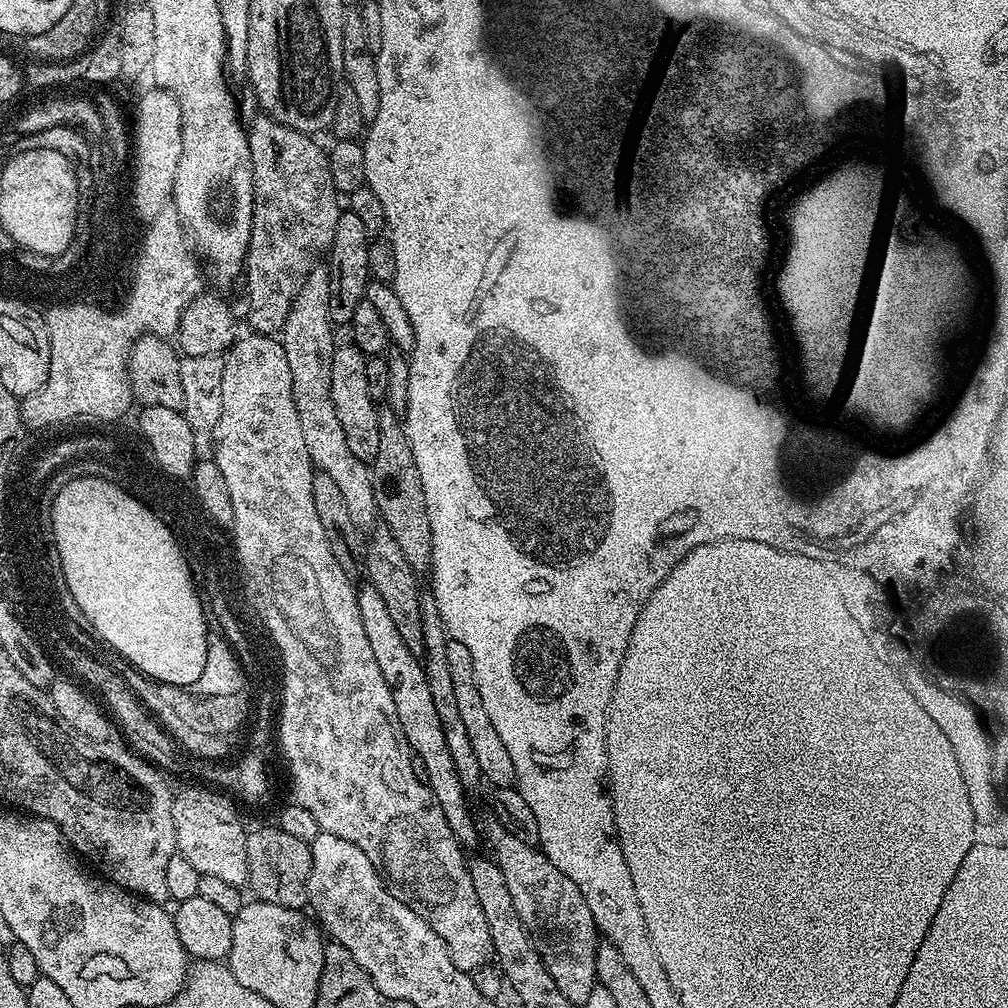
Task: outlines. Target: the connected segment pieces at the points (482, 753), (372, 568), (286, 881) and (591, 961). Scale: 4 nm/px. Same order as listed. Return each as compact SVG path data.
M449 639L446 646L446 662L450 666L450 679L454 682L454 695L458 702L458 711L466 726L470 746L476 755L481 777L485 781L489 780L489 785L497 788L509 787L516 779L514 762L510 759L510 754L506 751L506 745L502 743L498 730L494 730L490 717L486 715L486 706L482 706L482 694L478 694L478 682L474 678L474 658L470 658L470 650L466 650L466 646L462 646L462 642Z
M376 526L371 529L364 546L363 571L366 573L367 583L382 594L382 599L386 602L386 607L390 613L390 619L394 621L398 629L398 635L406 641L406 646L415 656L424 656L424 639L422 638L422 616L420 610L420 598L422 589L416 585L417 577L412 571L412 567L402 555L402 550L398 547L398 542L394 542L394 534L383 526Z
M278 826L251 829L246 838L246 862L247 887L256 891L256 900L287 908L303 909L307 905L308 879L312 865L312 849L309 844L286 834L286 830Z
M488 818L485 824L483 821L482 832L492 843L491 859L495 860L502 874L506 874L506 887L510 890L510 898L514 898L514 910L518 910L518 918L522 918L524 927L534 937L542 962L550 978L554 978L554 986L566 994L571 1004L582 1006L586 998L590 998L590 990L598 984L598 929L590 906L586 906L586 898L582 898L582 890L578 890L558 866L550 863L539 847L514 838L514 834L507 832L495 818Z

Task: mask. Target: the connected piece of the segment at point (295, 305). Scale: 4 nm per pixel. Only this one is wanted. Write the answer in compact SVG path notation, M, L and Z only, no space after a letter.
M317 266L309 270L290 306L290 314L282 329L282 343L286 350L286 362L290 362L292 397L298 410L298 423L302 426L306 450L313 465L319 471L330 474L330 479L337 484L354 526L368 530L378 520L372 470L365 461L354 458L350 445L346 443L346 434L342 434L342 422L338 422L330 394L330 366L336 353L332 337L334 325L330 318L331 277L332 273L327 267Z

